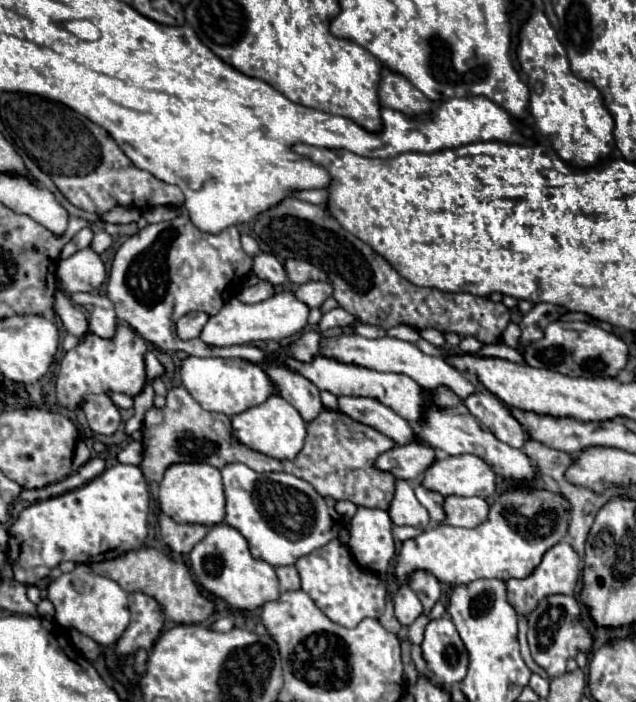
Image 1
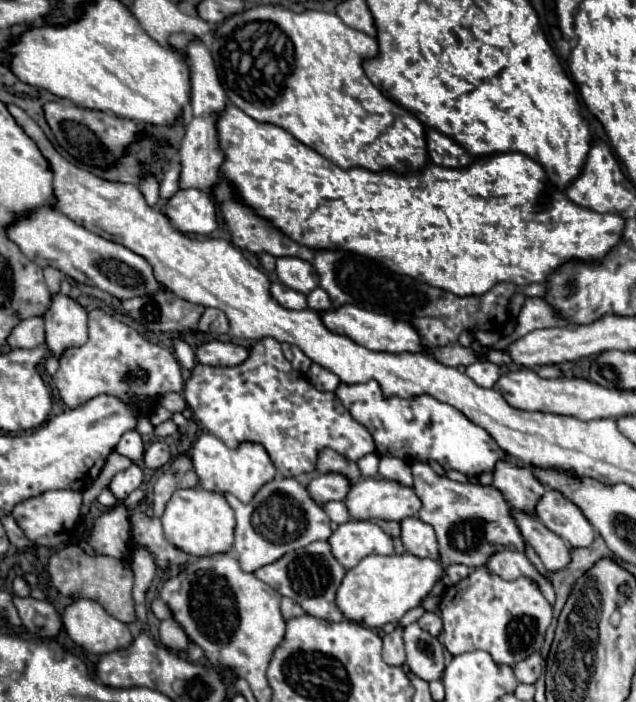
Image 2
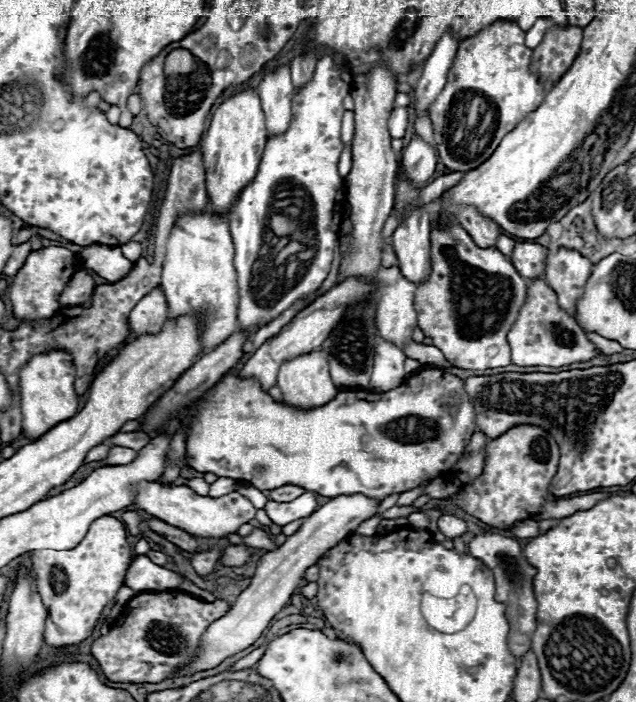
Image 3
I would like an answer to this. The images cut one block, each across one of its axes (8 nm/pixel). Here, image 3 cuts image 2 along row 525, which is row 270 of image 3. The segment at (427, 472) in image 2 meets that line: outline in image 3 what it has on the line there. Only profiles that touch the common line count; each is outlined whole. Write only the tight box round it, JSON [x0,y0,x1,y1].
[414,214,526,370]

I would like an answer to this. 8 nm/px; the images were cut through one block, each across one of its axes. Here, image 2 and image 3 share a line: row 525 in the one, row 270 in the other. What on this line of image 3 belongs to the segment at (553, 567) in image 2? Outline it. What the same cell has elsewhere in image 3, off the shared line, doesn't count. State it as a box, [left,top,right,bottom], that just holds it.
[510,242,546,278]

